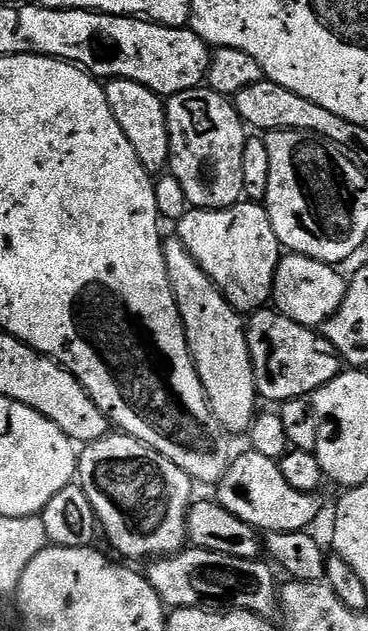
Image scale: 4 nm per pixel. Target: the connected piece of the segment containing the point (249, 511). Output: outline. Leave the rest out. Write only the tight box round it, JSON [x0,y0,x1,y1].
[216,450,322,534]

